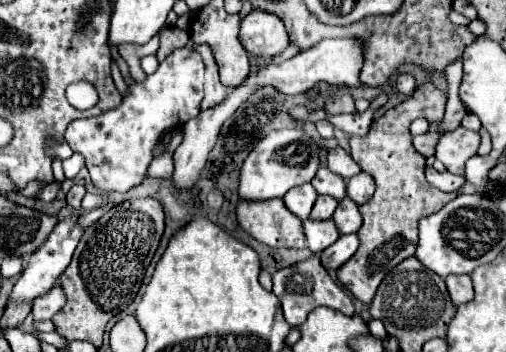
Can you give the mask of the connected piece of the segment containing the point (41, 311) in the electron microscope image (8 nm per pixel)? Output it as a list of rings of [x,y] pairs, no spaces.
[[[56,283],[48,293],[44,293],[42,297],[36,297],[34,307],[32,307],[32,315],[34,319],[52,319],[52,315],[56,311],[60,311],[66,303],[66,295],[60,289],[60,285]]]

